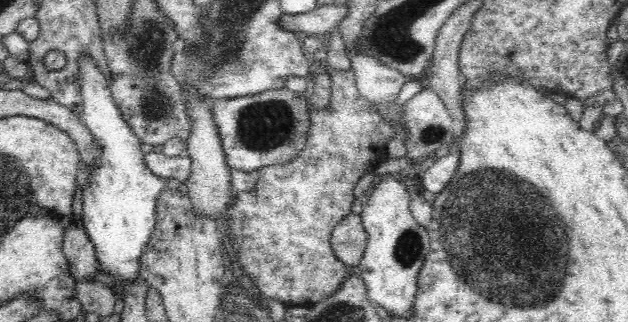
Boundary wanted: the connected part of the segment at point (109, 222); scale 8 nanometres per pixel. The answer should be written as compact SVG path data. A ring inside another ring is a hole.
M81 55L78 61L80 65L80 86L82 93L82 114L79 116L92 137L96 139L100 147L100 159L97 159L96 168L90 173L87 187L82 191L82 228L85 229L88 239L91 241L96 261L98 262L100 276L112 287L116 284L127 287L135 285L137 281L143 281L140 277L141 257L145 253L147 242L153 235L156 223L156 201L161 190L165 187L166 179L156 176L145 166L141 140L133 134L129 124L121 118L121 111L117 110L113 103L110 85L105 75L101 74L93 58Z

